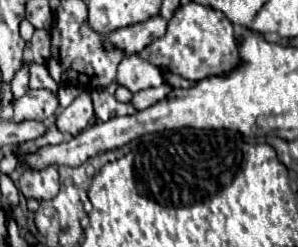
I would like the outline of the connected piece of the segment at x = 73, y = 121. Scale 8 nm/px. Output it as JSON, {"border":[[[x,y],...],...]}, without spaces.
{"border":[[[84,92],[68,108],[60,110],[60,114],[56,118],[56,126],[62,134],[76,136],[80,130],[84,130],[88,126],[92,116],[94,116],[92,100],[90,100],[88,92]]]}

